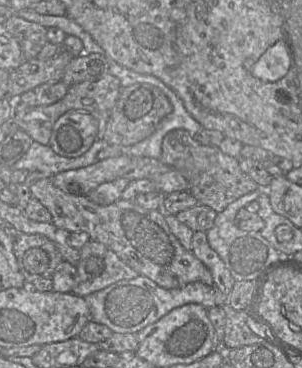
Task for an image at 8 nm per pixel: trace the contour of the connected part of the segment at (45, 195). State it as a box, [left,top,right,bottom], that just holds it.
[25,172,214,289]

